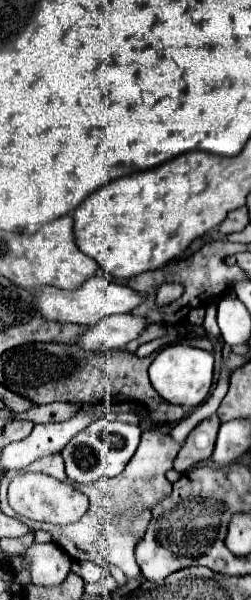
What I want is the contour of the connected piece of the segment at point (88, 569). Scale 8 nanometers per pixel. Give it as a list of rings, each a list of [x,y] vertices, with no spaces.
[[[73,561],[73,571],[77,573],[77,575],[81,575],[85,581],[99,581],[99,569],[101,571],[105,571],[103,567],[99,567],[99,565],[95,565],[95,563],[87,563],[87,561]]]

